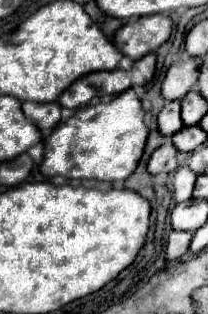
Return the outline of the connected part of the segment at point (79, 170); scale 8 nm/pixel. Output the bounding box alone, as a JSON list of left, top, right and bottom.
[40,89,148,181]

